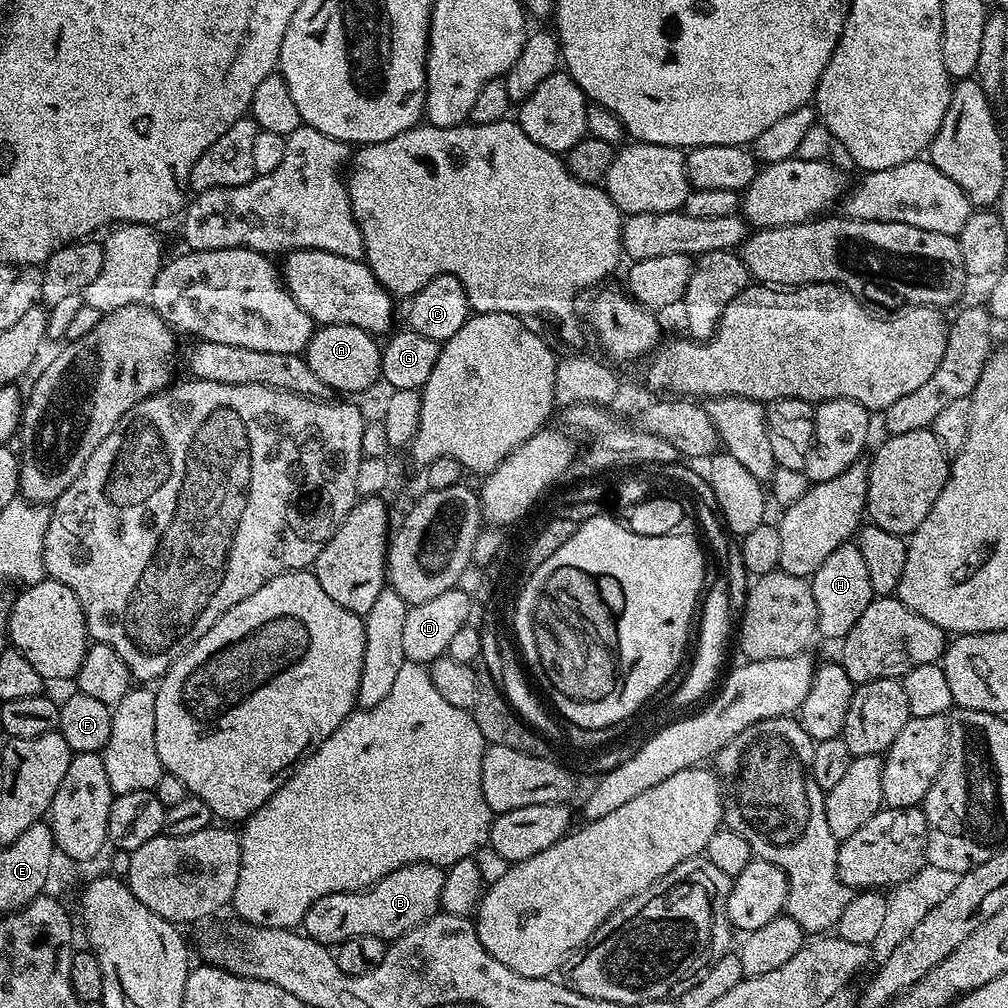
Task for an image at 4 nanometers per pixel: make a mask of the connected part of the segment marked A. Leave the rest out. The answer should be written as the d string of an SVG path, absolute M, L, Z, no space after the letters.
M326 324L313 331L306 349L306 359L310 370L314 370L314 374L318 374L318 378L322 378L322 382L326 382L326 386L330 386L333 393L364 392L375 380L381 379L381 351L382 348L377 337L373 336L371 332L358 330L358 326L350 326L349 324Z

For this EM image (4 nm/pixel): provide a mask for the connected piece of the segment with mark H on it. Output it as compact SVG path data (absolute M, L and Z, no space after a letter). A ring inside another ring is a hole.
M854 542L838 546L822 566L810 578L814 606L818 606L817 633L828 640L843 641L850 630L854 630L854 622L862 618L862 610L870 606L874 593L870 586L870 574L866 570L866 562L862 558L862 550Z

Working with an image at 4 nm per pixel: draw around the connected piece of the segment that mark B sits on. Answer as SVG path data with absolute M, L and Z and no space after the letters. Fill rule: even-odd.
M407 864L390 874L386 874L372 885L358 892L339 892L318 898L310 910L306 910L302 931L305 936L325 946L341 944L346 938L354 938L358 934L374 934L374 938L382 938L385 942L397 940L402 934L414 930L422 922L437 915L441 911L442 882L445 869L439 864Z

